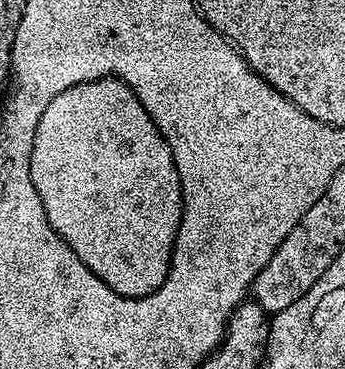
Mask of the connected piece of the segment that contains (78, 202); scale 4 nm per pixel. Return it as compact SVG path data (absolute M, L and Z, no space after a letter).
M102 77L61 91L45 107L45 115L37 123L31 178L53 231L77 251L77 259L114 293L144 297L165 283L183 214L183 188L169 143L127 84L117 77Z

